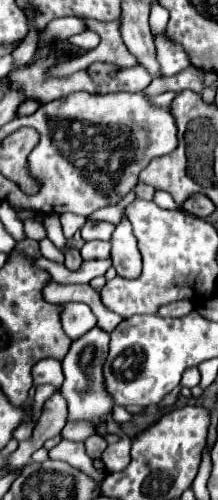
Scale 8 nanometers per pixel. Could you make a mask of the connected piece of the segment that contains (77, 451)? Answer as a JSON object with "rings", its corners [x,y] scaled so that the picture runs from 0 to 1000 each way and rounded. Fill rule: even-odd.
{"rings":[[[284,880],[266,892],[239,896],[229,904],[239,920],[284,920],[312,924],[321,932],[349,932],[349,940],[376,940],[385,948],[404,948],[404,956],[422,956],[431,964],[459,964],[486,956],[486,940],[450,940],[422,928],[422,916],[394,908],[385,900],[385,884],[321,884],[321,880]]]}

